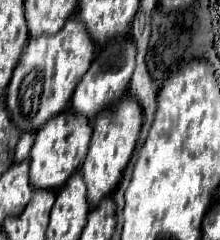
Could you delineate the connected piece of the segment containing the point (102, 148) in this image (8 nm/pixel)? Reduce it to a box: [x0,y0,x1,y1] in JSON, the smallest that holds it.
[81,96,141,208]

